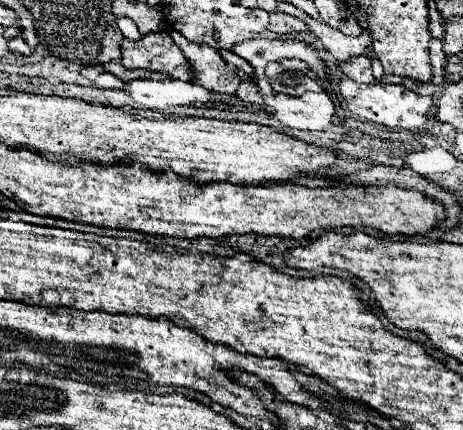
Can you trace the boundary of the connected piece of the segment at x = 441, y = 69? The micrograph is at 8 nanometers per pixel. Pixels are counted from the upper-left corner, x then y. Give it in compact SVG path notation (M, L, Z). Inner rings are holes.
M431 39L429 41L429 53L431 53L431 83L433 85L443 85L445 83L445 63L447 55L441 49L441 41Z

